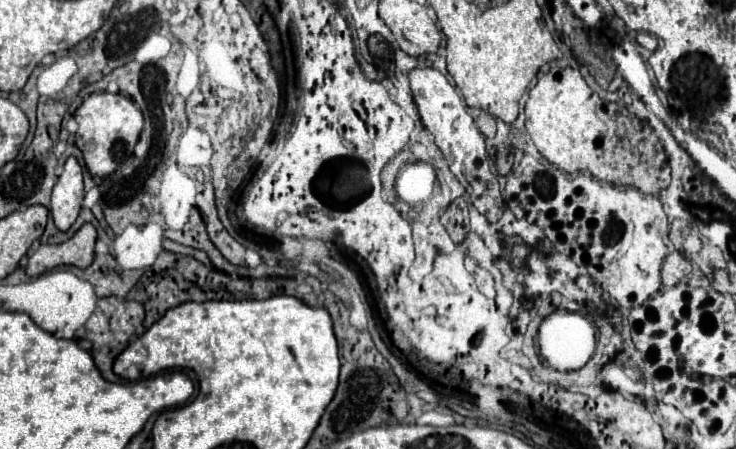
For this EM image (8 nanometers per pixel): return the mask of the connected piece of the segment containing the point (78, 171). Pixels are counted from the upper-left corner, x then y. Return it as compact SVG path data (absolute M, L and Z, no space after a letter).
M68 158L51 195L50 214L60 230L68 230L76 222L84 194L82 168L76 158Z

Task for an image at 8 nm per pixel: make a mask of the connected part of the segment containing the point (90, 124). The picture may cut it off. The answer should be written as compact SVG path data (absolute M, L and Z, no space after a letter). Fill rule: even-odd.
M96 92L86 98L76 110L74 118L78 122L76 146L82 150L86 168L94 176L108 176L118 170L120 164L124 164L134 154L134 146L144 126L142 112L134 106L134 102L122 94L110 92Z

